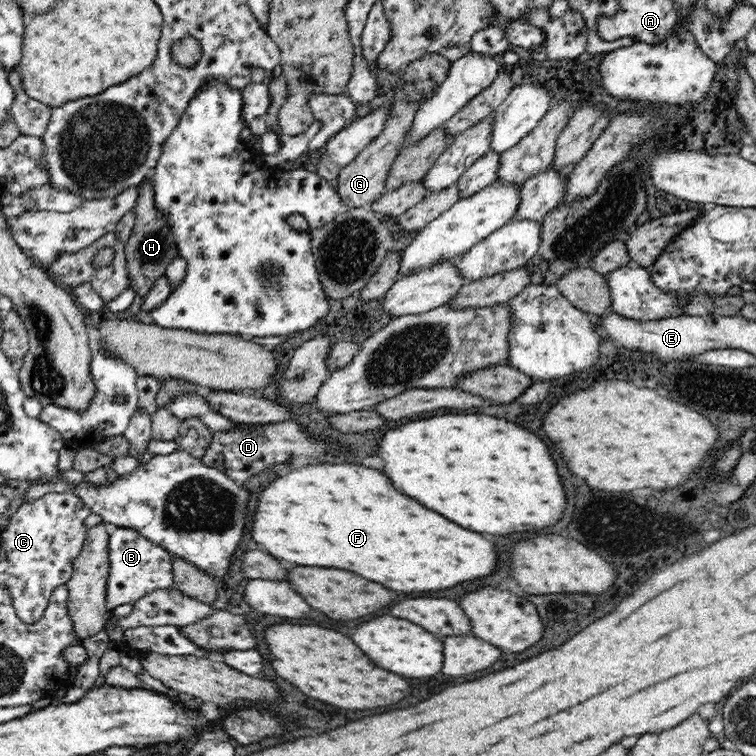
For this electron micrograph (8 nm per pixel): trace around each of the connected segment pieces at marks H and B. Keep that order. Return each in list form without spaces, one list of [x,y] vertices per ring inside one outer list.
[[[150,174],[137,187],[139,194],[135,208],[133,209],[135,224],[125,244],[125,257],[130,277],[130,287],[144,298],[153,287],[154,282],[166,273],[171,261],[181,256],[172,234],[172,223],[166,217],[166,213],[162,213],[162,209],[158,209],[158,205],[156,205],[156,195],[154,195],[153,185],[154,176]]]
[[[120,526],[109,535],[109,561],[106,606],[111,612],[116,606],[136,602],[156,588],[173,586],[172,555],[133,528]]]

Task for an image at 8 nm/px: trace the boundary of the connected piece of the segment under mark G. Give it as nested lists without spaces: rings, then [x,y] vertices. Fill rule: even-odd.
[[[426,52],[418,60],[412,60],[404,68],[402,87],[397,90],[394,96],[394,102],[391,104],[391,117],[383,128],[384,132],[356,155],[354,161],[339,170],[335,188],[346,210],[369,207],[372,202],[375,202],[384,194],[390,168],[401,151],[401,145],[404,143],[407,133],[410,131],[416,110],[421,104],[424,104],[426,99],[432,98],[432,95],[440,88],[444,79],[448,76],[450,65],[451,61],[444,56],[434,52]]]

